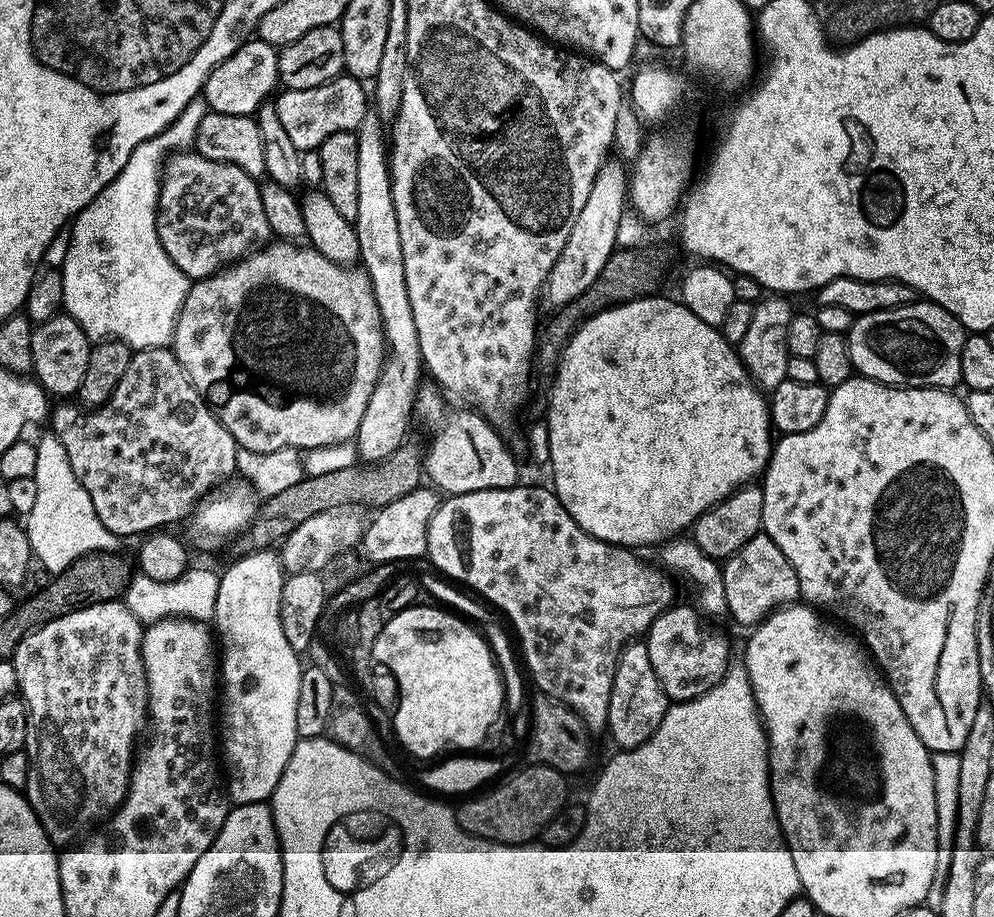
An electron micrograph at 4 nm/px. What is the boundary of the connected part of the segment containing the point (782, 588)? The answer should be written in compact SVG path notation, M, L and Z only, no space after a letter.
M758 535L750 538L738 554L723 561L724 585L726 586L727 615L733 616L740 624L755 626L768 615L769 612L785 607L801 599L800 587L798 586L798 574L794 574L794 566L774 546L769 536Z

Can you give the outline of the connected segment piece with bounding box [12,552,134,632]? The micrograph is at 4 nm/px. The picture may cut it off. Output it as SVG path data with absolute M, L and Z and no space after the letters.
M91 552L90 555L75 560L65 572L55 573L49 579L52 581L41 592L34 593L22 604L17 603L12 609L14 622L28 632L33 632L35 628L41 628L46 622L50 622L67 612L84 608L87 604L101 604L107 600L123 597L128 581L132 579L133 575L133 565L128 565L120 557L120 554L116 552Z

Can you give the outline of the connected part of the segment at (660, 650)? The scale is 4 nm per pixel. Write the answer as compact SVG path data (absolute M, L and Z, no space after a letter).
M679 604L658 614L646 633L650 666L654 666L654 674L672 702L696 700L718 686L730 663L727 638L715 632L695 607Z

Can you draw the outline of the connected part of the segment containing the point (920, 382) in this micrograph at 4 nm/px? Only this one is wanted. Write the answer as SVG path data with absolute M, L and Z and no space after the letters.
M931 302L902 304L899 308L881 312L865 312L853 319L846 333L848 353L853 369L865 380L876 380L879 384L894 384L910 388L955 389L961 383L960 359L966 329L942 306Z

